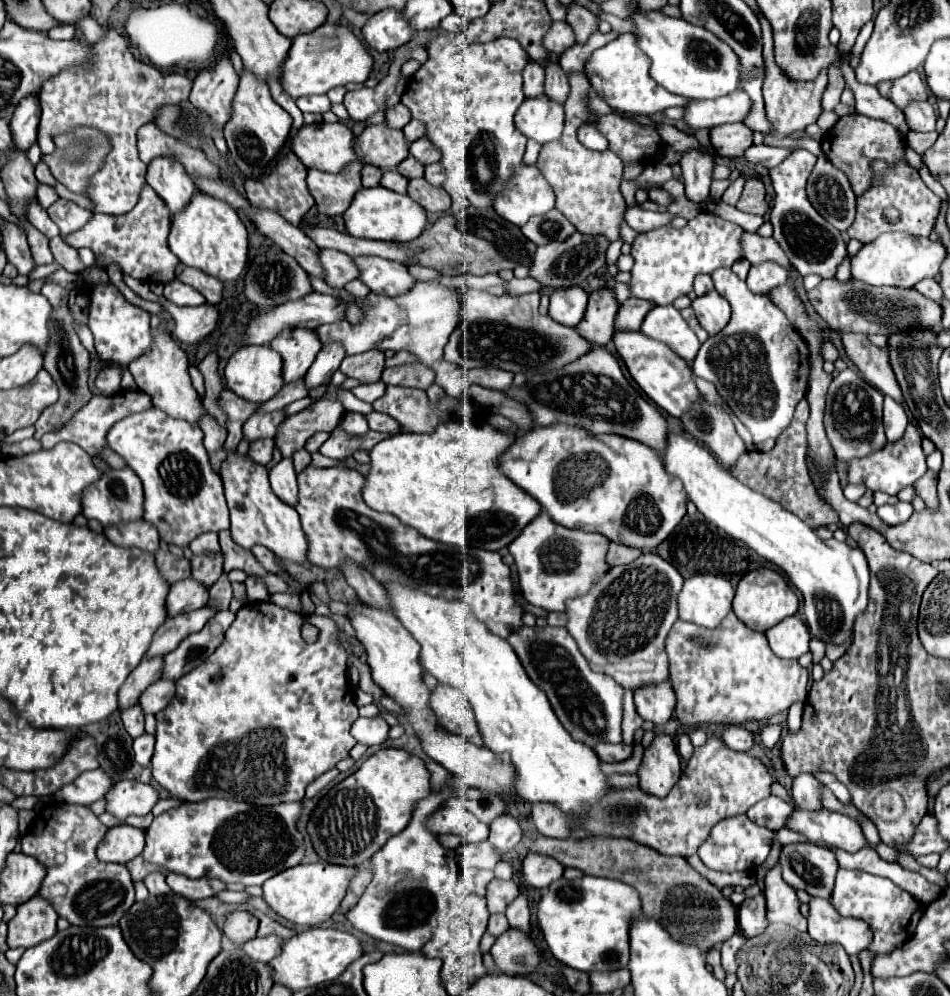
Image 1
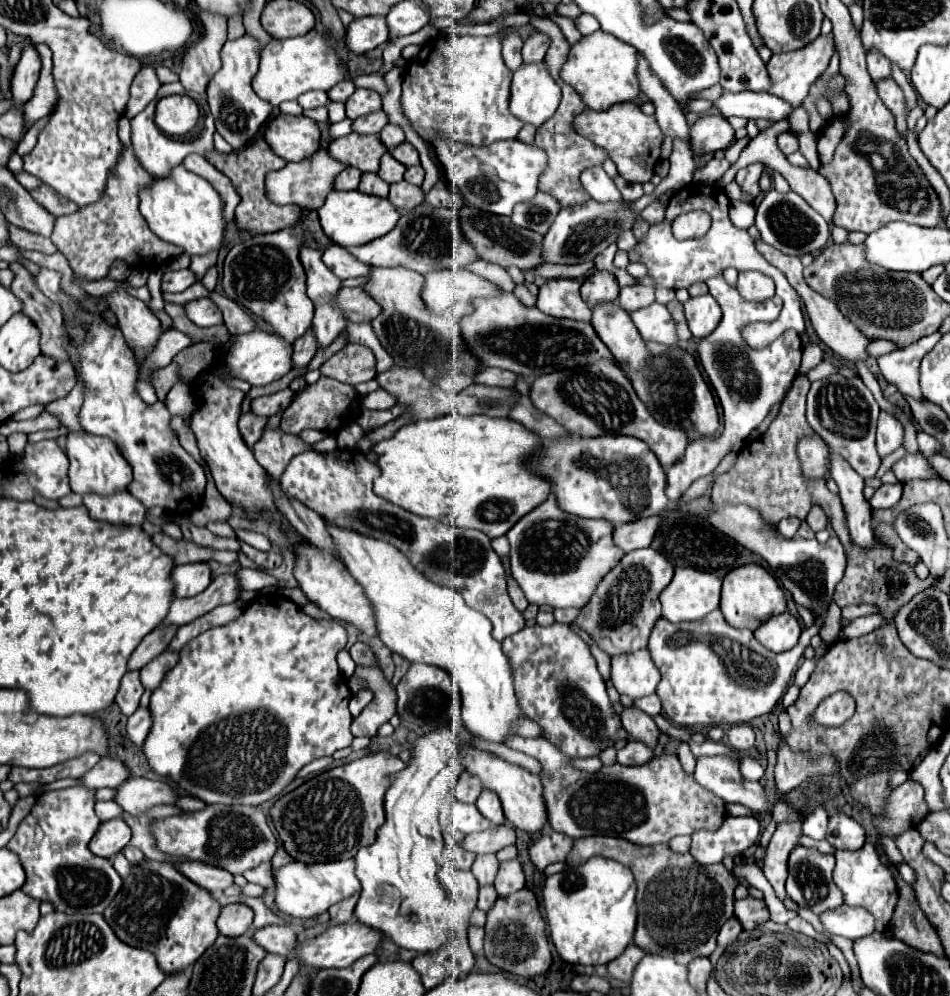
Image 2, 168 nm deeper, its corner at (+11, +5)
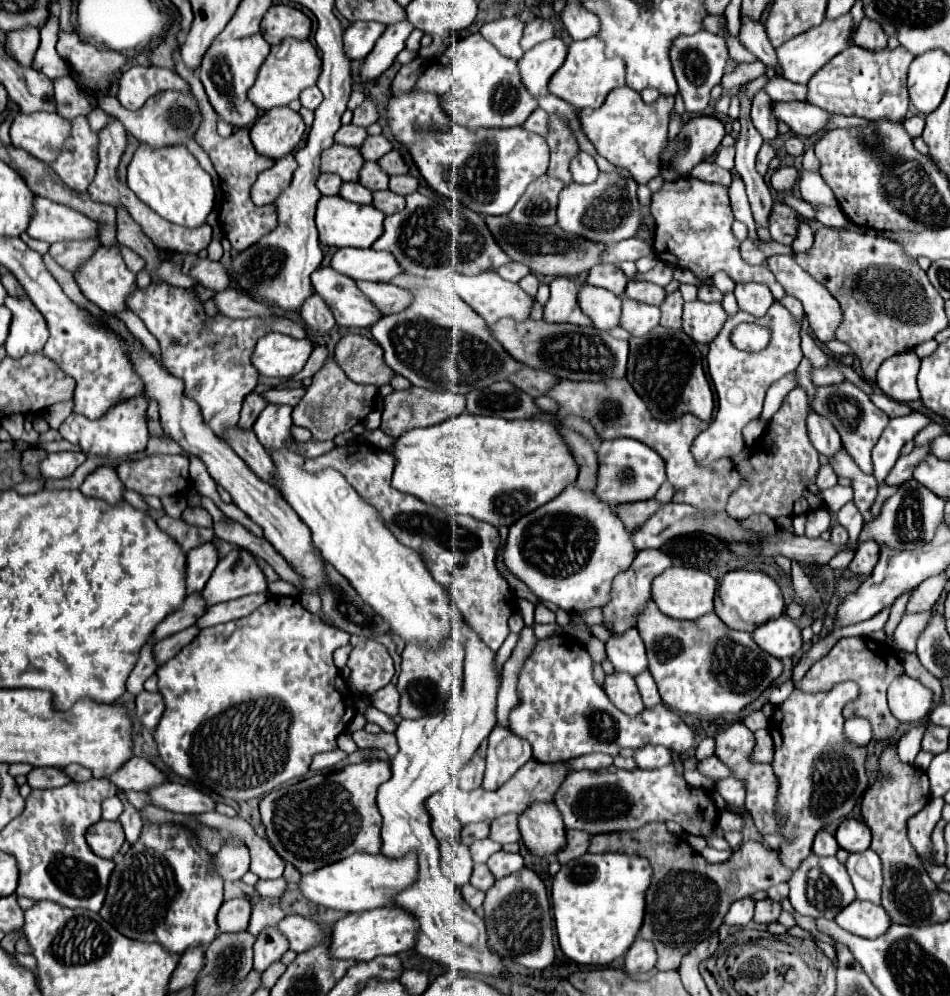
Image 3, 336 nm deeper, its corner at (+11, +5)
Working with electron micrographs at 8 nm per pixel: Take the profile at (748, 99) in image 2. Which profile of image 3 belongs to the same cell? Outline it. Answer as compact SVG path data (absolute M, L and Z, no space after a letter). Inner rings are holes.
M804 101L772 103L772 111L776 119L784 121L796 135L812 137L826 133L830 113L824 109L816 109L816 105L812 103L804 103Z

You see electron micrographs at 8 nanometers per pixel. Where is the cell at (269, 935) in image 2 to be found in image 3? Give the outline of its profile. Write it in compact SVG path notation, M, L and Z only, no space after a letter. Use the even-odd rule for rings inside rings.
M288 915L278 923L278 929L288 937L290 949L296 953L302 953L304 949L310 949L318 943L330 945L330 935L326 935L324 927L316 921L310 921L300 915Z

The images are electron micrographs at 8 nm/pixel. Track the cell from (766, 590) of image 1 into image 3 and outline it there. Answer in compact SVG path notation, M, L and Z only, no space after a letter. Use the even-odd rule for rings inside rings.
M728 571L718 579L714 597L714 613L736 631L754 631L758 625L780 617L784 611L784 599L778 585L764 573L758 571Z

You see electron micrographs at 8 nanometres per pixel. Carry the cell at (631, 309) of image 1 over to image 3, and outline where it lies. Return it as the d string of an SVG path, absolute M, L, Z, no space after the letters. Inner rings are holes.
M630 281L626 287L626 295L630 299L636 299L636 301L642 301L648 305L660 305L666 297L666 291L664 291L664 287L654 285L650 281Z

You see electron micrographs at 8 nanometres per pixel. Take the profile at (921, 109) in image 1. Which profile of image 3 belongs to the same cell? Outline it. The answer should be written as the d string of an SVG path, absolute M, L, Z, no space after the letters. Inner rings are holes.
M852 45L852 49L838 53L820 71L812 75L812 79L808 81L808 101L838 115L856 115L870 121L888 119L892 122L901 122L910 105L908 91L906 91L906 71L912 59L914 55L908 53L908 49L904 49L902 45L896 49L886 47L882 51L868 51L868 49L860 49L858 45Z

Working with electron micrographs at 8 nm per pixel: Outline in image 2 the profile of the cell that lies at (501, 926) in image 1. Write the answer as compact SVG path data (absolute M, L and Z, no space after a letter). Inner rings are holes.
M480 887L480 897L478 897L478 909L488 913L488 909L496 903L498 895L494 891L494 887Z

